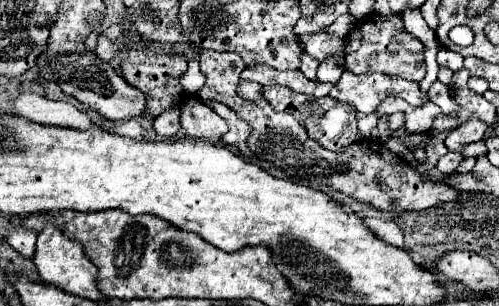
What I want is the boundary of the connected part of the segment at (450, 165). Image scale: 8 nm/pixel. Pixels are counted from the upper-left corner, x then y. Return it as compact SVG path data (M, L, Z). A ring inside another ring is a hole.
M448 152L444 158L440 158L440 162L436 164L436 168L442 174L452 174L452 172L456 172L456 168L460 166L462 160L464 160L464 154L460 154L460 152Z

